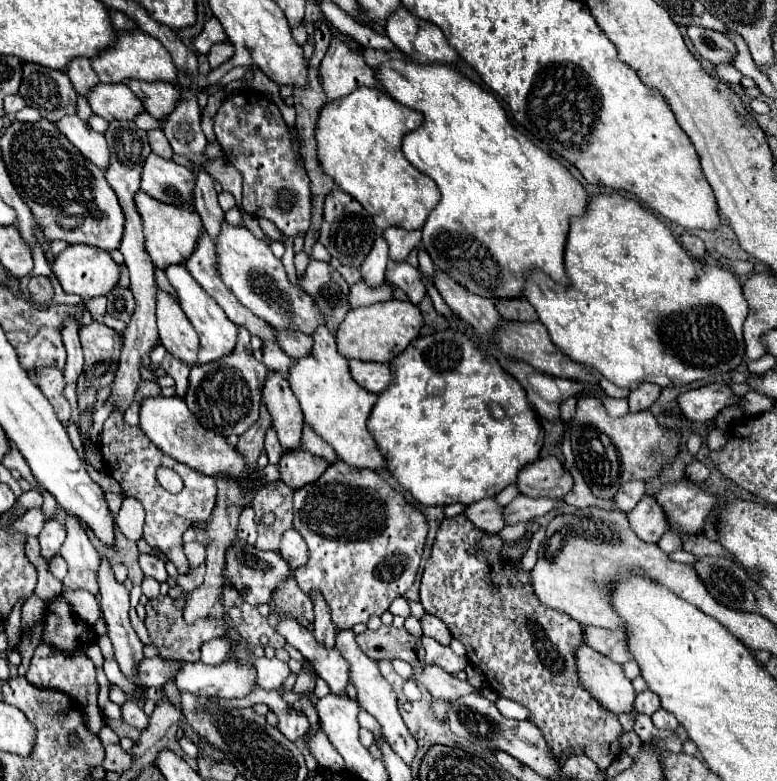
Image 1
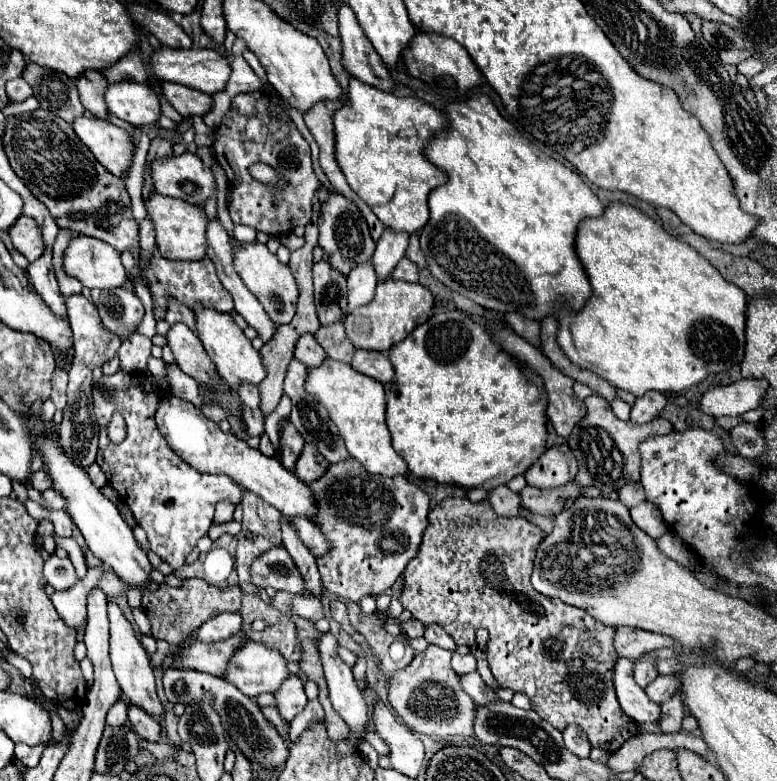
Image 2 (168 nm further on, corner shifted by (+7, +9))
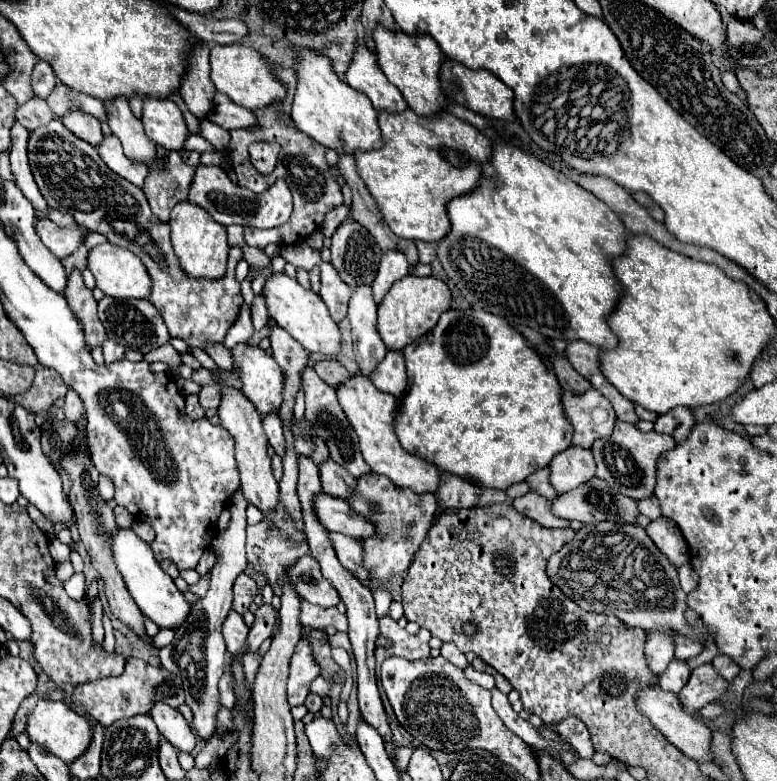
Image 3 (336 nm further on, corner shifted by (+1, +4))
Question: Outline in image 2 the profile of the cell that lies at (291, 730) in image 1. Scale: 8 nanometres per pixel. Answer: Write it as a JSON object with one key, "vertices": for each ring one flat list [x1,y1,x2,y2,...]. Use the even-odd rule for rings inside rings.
{"vertices":[[289,676,285,680,285,684,281,686,281,690,275,692,275,698,277,698,279,712,287,722,291,722,307,704,303,684,301,684,301,680,297,676]]}

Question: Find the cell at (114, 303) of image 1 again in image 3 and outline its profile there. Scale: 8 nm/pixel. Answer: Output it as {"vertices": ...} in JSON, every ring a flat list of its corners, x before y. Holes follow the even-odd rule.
{"vertices":[[103,297,99,301,99,319,105,325,107,337,125,349,133,349,139,353,149,353,157,349,159,345,165,345,169,341,169,331,165,329,165,323,161,321,161,315,153,305,149,305,147,299,129,299,119,301,115,297]]}

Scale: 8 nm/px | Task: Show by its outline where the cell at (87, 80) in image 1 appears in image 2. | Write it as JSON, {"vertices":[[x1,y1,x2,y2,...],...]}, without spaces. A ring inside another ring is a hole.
{"vertices":[[85,72,81,78,75,80,75,84,77,84,83,106,97,118,103,118,103,120,109,118,107,104,103,100,103,92,107,90,105,76,101,72]]}

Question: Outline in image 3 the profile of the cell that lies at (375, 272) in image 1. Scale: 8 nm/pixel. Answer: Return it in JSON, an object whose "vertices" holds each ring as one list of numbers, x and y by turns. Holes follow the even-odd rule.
{"vertices":[[371,285,355,287,349,301,349,321,353,327,353,349,361,373,369,375,375,365,385,357,387,347,377,335,377,305,373,301]]}

